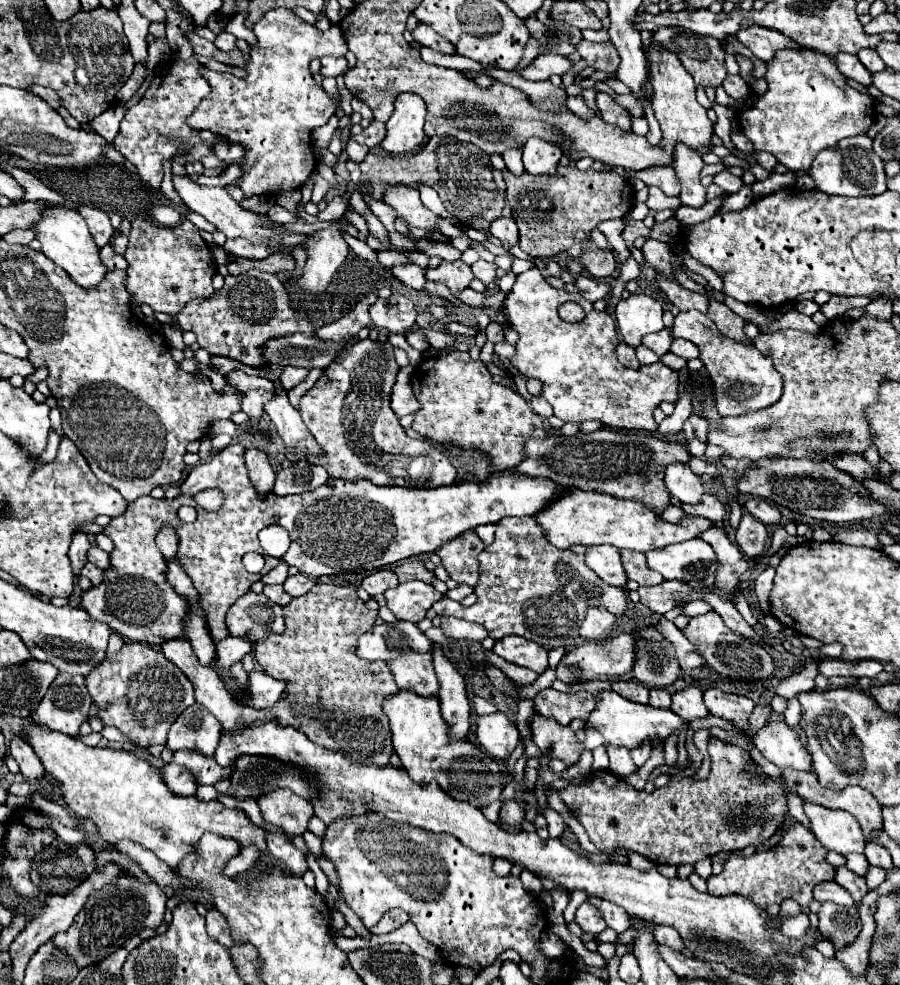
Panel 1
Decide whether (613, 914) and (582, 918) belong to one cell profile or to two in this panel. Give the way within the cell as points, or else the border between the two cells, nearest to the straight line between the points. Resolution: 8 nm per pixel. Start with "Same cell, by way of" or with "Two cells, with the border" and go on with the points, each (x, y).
Two cells, with the border (587, 901), (590, 901), (592, 904), (597, 905), (597, 907), (602, 911), (603, 919), (606, 921), (607, 926)

